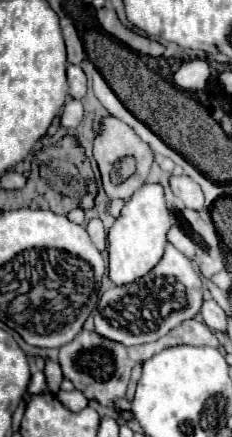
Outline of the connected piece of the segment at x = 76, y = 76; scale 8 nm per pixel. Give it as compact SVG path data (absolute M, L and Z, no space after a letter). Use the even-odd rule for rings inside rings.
M69 64L67 66L67 80L69 80L69 94L77 100L81 100L87 92L87 78L81 70L81 66L75 66L75 64Z

